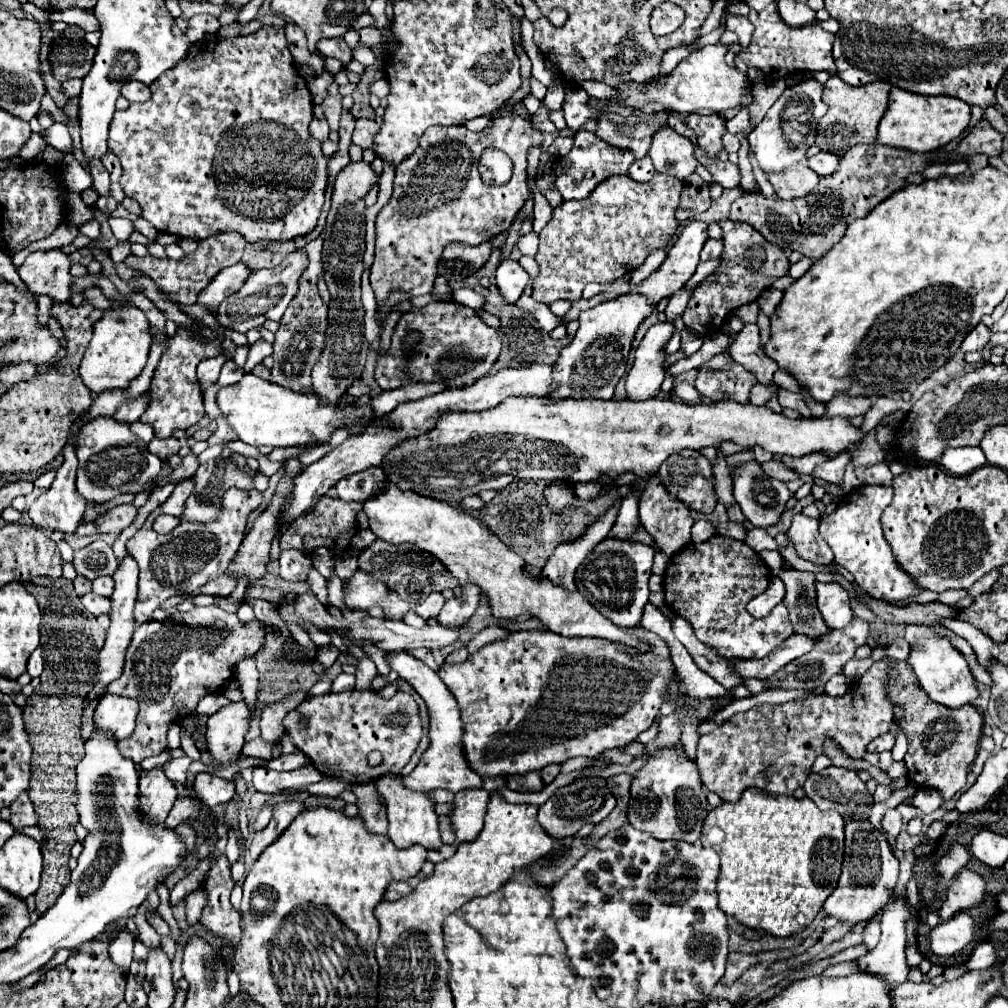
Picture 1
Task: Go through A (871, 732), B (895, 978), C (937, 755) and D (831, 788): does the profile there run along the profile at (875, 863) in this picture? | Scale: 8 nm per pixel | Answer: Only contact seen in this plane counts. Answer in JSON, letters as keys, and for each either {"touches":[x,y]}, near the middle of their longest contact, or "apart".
{"A":"apart","B":{"touches":[886,903]},"C":"apart","D":{"touches":[856,819]}}

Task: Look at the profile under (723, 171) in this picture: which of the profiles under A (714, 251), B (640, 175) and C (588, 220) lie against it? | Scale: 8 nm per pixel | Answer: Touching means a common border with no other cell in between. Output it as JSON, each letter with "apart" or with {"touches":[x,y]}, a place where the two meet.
{"A":"apart","B":"apart","C":"apart"}

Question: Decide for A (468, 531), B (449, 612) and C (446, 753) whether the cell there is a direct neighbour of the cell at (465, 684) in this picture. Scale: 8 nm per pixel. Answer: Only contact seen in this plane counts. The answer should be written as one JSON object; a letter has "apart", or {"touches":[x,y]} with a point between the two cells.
{"A":{"touches":[607,639]},"B":"apart","C":{"touches":[461,725]}}

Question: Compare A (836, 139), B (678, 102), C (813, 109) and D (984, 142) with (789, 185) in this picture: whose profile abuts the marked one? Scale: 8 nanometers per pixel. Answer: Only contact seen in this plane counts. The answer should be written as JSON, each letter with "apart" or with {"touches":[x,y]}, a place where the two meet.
{"A":"apart","B":"apart","C":{"touches":[786,167]},"D":{"touches":[799,197]}}

